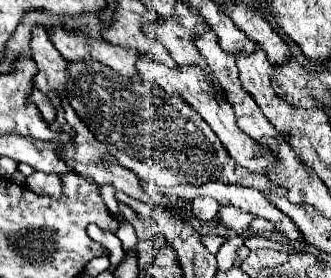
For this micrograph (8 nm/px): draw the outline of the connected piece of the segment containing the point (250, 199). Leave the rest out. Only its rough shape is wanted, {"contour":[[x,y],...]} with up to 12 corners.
{"contour":[[207,182],[195,194],[221,206],[235,206],[277,226],[289,242],[301,232],[261,192],[223,182]]}

